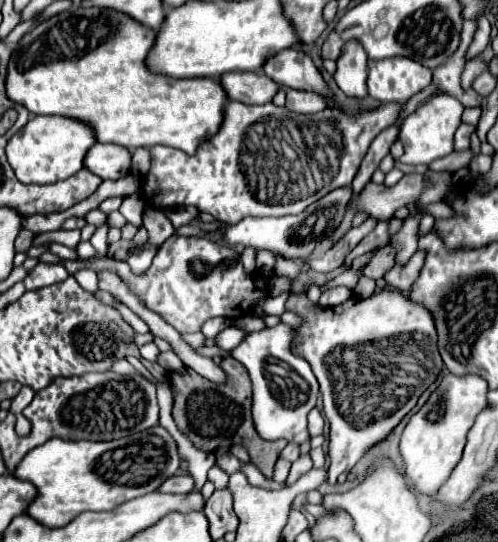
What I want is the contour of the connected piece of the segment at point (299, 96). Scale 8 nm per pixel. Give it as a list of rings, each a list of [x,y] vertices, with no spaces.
[[[288,90],[286,94],[286,106],[288,110],[298,110],[298,112],[320,112],[326,108],[328,98],[316,92],[306,92],[306,90]]]

